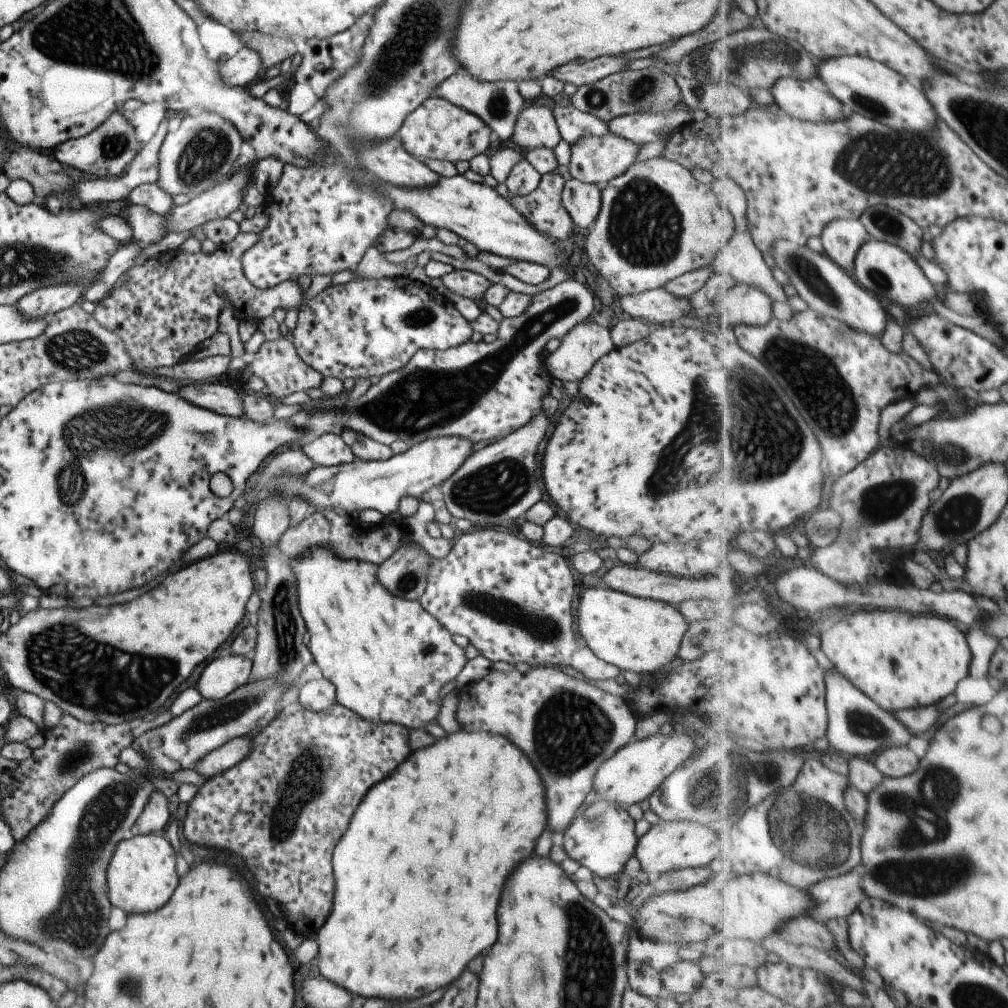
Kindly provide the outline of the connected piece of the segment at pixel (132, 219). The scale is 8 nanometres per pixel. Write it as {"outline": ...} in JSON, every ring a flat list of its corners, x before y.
{"outline":[[133,205,125,220,132,226,133,240,143,246,155,244,166,235,166,217,154,213,145,205]]}

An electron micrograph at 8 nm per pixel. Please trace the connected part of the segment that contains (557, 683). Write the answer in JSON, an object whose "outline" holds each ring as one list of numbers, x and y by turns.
{"outline":[[531,667,524,674,515,669,499,671,491,668,483,678,457,691,459,696,455,718,463,730,497,732,527,754,527,758,531,760,545,784,547,824,555,830,571,822,583,798,592,788,592,778,598,766,633,740,637,720,630,713,623,698,603,693,593,686,593,682,572,678,559,671,557,667]]}

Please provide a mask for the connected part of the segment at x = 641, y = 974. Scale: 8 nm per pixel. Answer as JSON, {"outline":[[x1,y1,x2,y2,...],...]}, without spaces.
{"outline":[[629,961,626,968,626,986,649,998,655,998,661,990,660,972,649,966,647,961]]}

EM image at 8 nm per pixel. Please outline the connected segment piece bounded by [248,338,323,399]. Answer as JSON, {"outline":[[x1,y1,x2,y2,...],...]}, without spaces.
{"outline":[[280,338,275,341,263,341,255,354,248,358,252,374,260,378,275,398,283,398,292,392,306,392,309,388,317,388,322,376,307,366,295,352,289,339]]}

